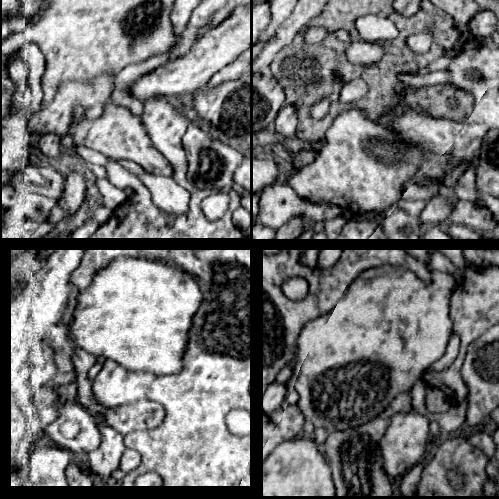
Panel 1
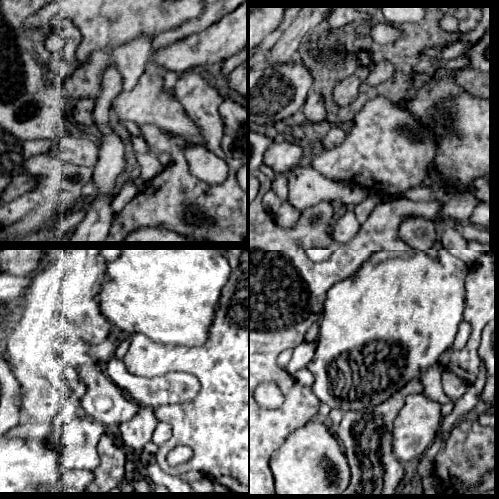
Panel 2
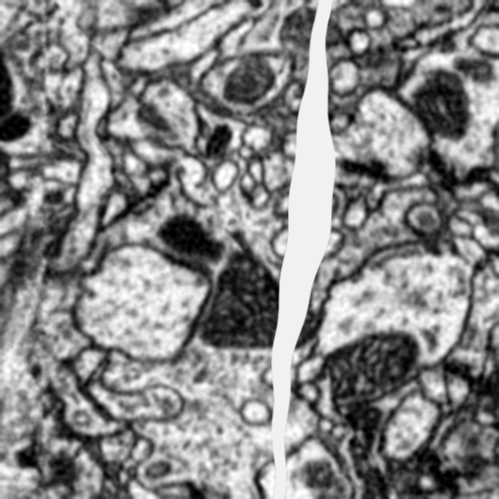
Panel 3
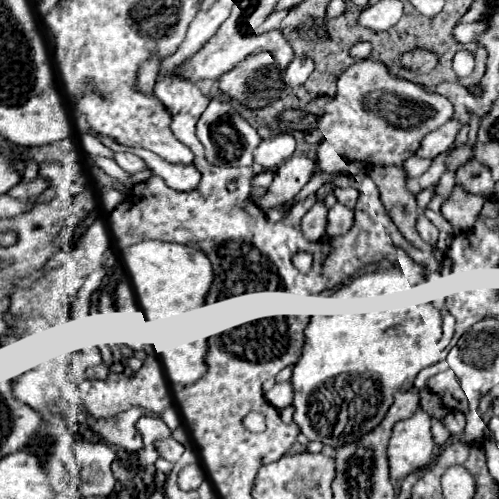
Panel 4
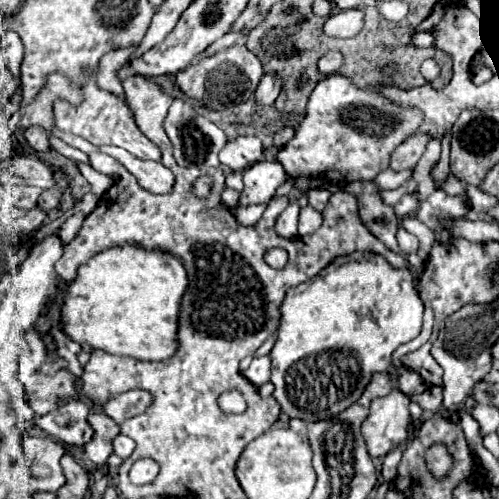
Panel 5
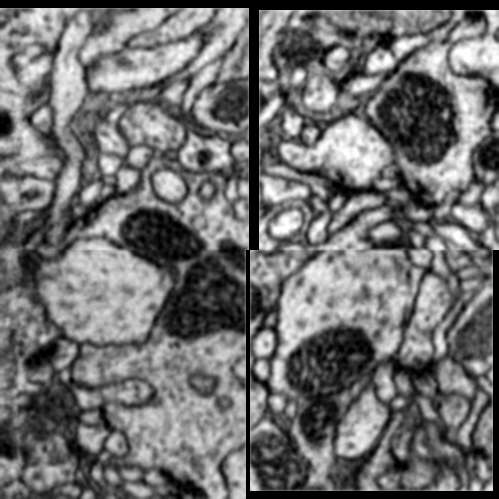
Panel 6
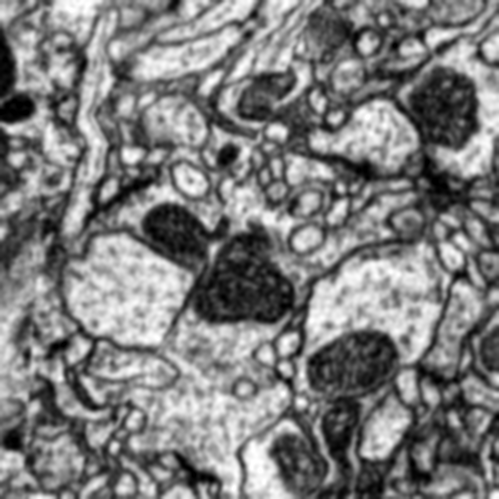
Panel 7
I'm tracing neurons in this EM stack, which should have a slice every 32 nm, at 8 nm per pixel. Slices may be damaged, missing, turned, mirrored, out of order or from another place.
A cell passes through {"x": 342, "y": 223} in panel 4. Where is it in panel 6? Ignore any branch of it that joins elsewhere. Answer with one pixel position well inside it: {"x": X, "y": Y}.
{"x": 317, "y": 234}

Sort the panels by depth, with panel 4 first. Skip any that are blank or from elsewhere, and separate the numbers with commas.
4, 5, 1, 2, 3, 7, 6

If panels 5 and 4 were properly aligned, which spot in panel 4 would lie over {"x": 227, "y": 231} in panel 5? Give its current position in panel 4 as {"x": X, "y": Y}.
{"x": 254, "y": 228}

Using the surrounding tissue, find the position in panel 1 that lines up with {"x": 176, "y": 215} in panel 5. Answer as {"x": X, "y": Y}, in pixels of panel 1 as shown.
{"x": 188, "y": 233}

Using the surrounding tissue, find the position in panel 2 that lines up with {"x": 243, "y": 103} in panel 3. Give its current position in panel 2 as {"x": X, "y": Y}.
{"x": 264, "y": 119}

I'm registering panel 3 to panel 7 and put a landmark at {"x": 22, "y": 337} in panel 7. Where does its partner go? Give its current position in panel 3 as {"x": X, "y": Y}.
{"x": 32, "y": 355}

